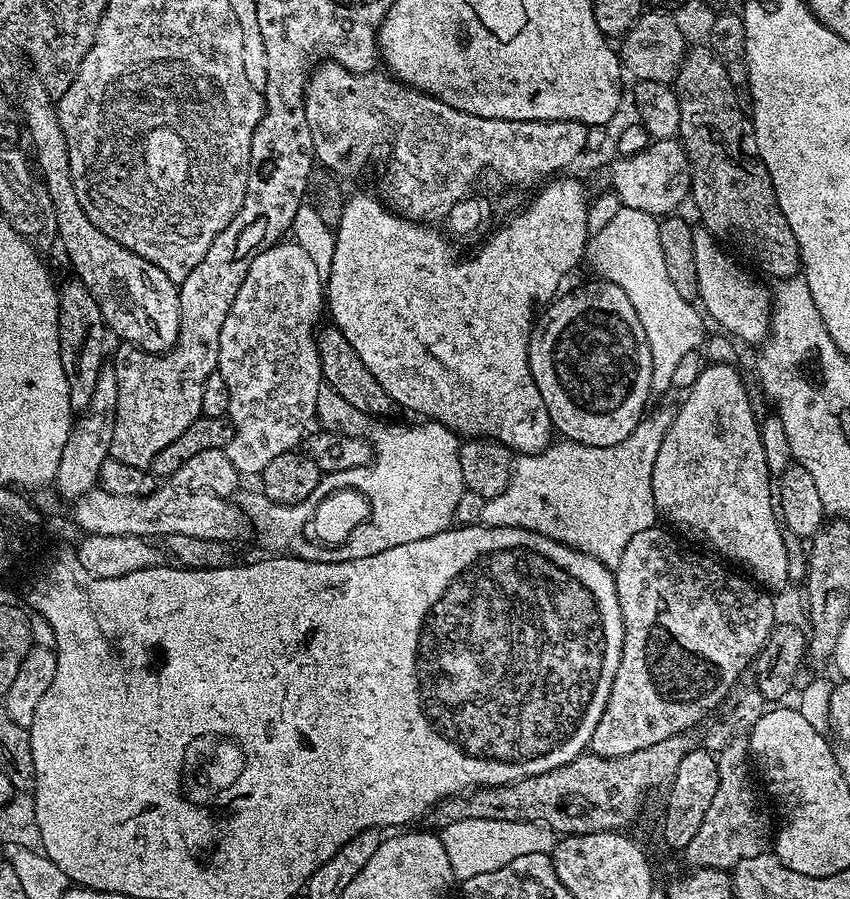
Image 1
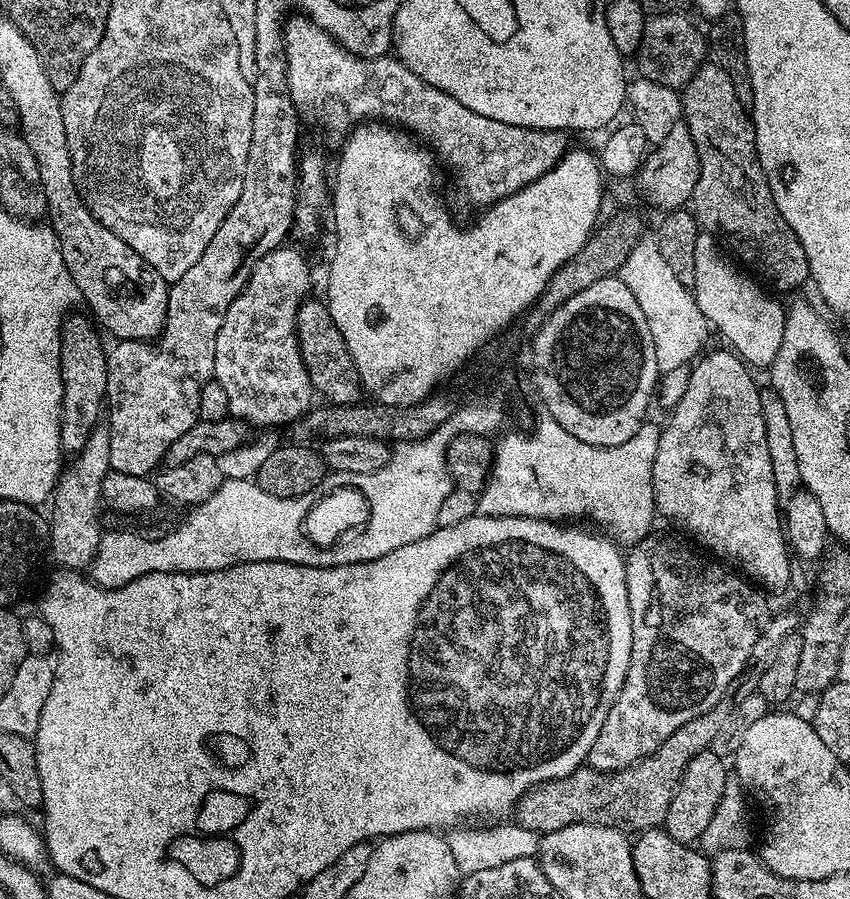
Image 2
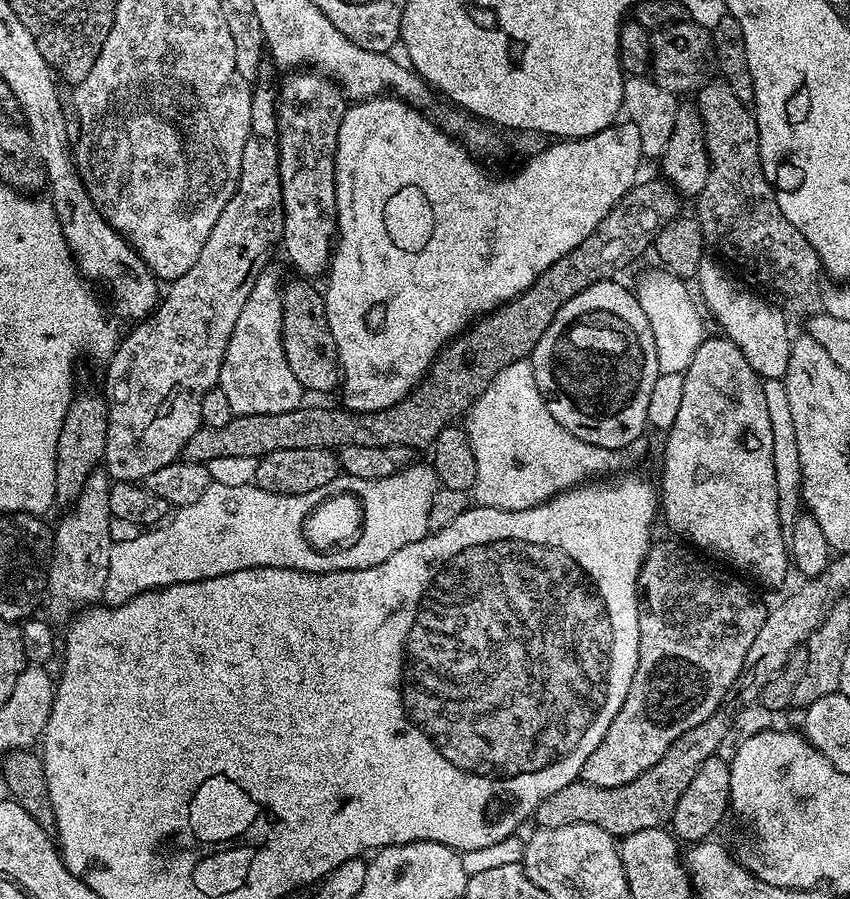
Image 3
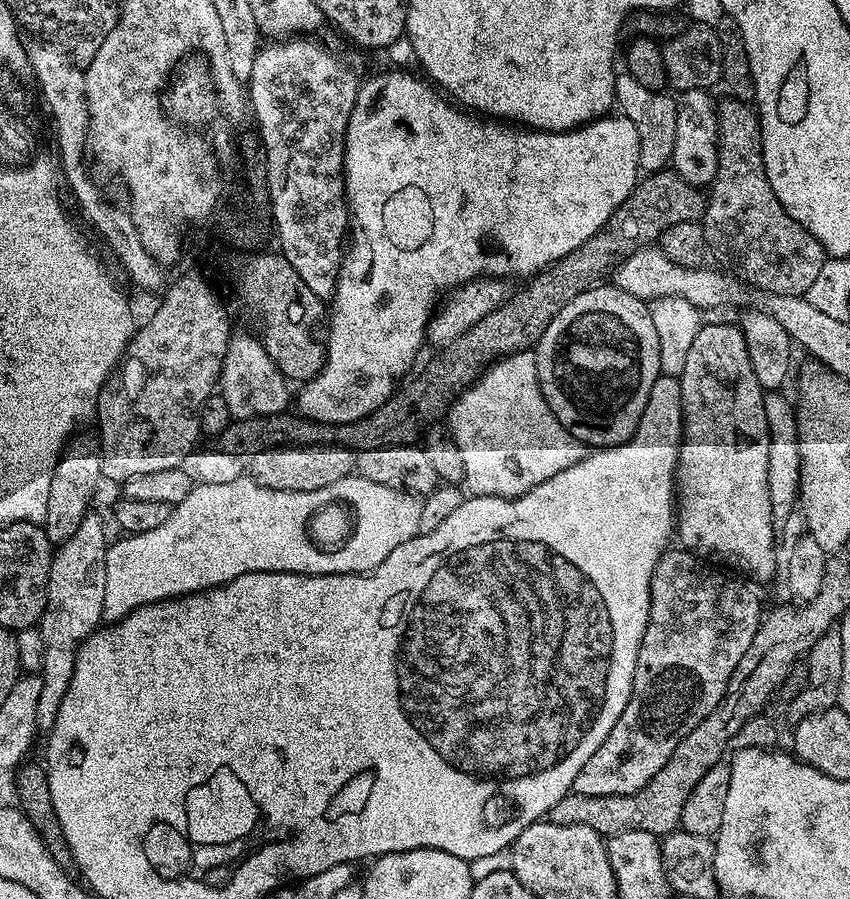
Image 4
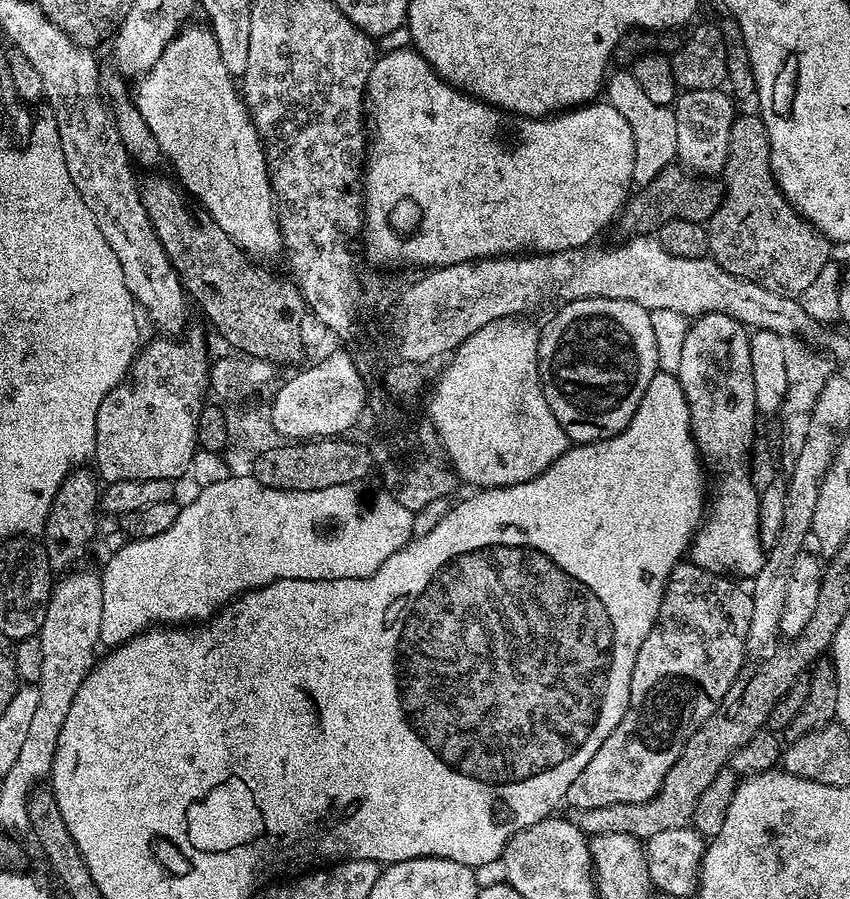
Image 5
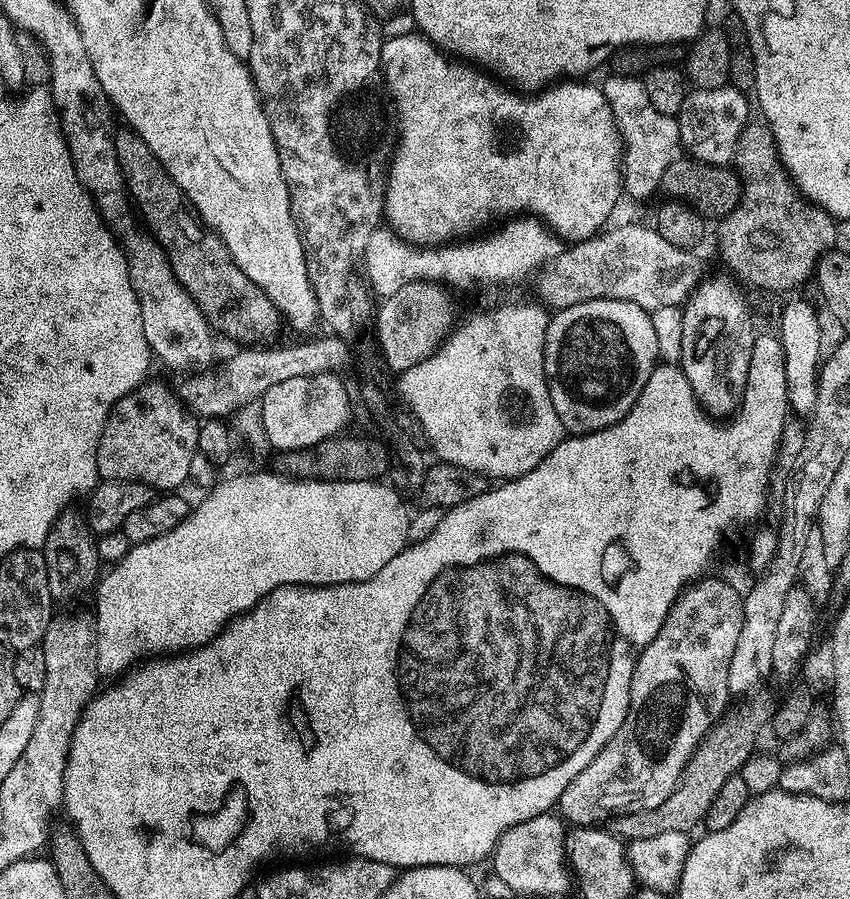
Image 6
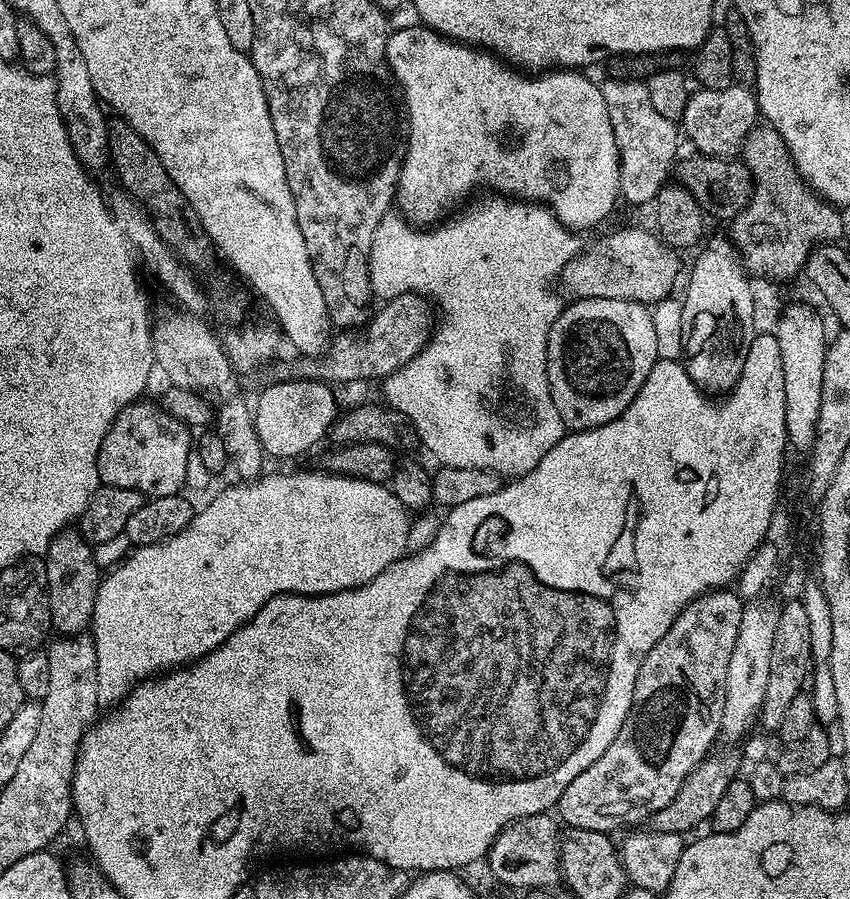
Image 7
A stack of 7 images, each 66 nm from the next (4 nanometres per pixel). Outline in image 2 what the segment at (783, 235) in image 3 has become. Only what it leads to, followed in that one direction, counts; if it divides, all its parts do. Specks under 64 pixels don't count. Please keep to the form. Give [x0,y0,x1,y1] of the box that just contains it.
[682,62,810,293]

